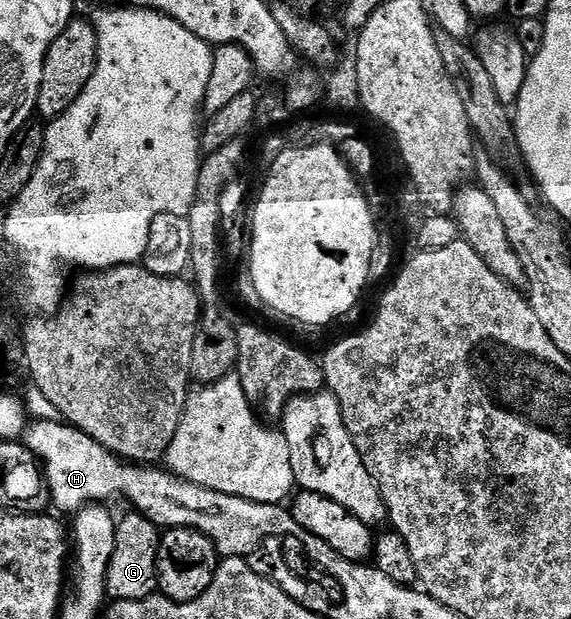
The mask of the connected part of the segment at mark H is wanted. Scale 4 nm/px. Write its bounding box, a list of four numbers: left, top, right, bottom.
[22,420,300,558]

